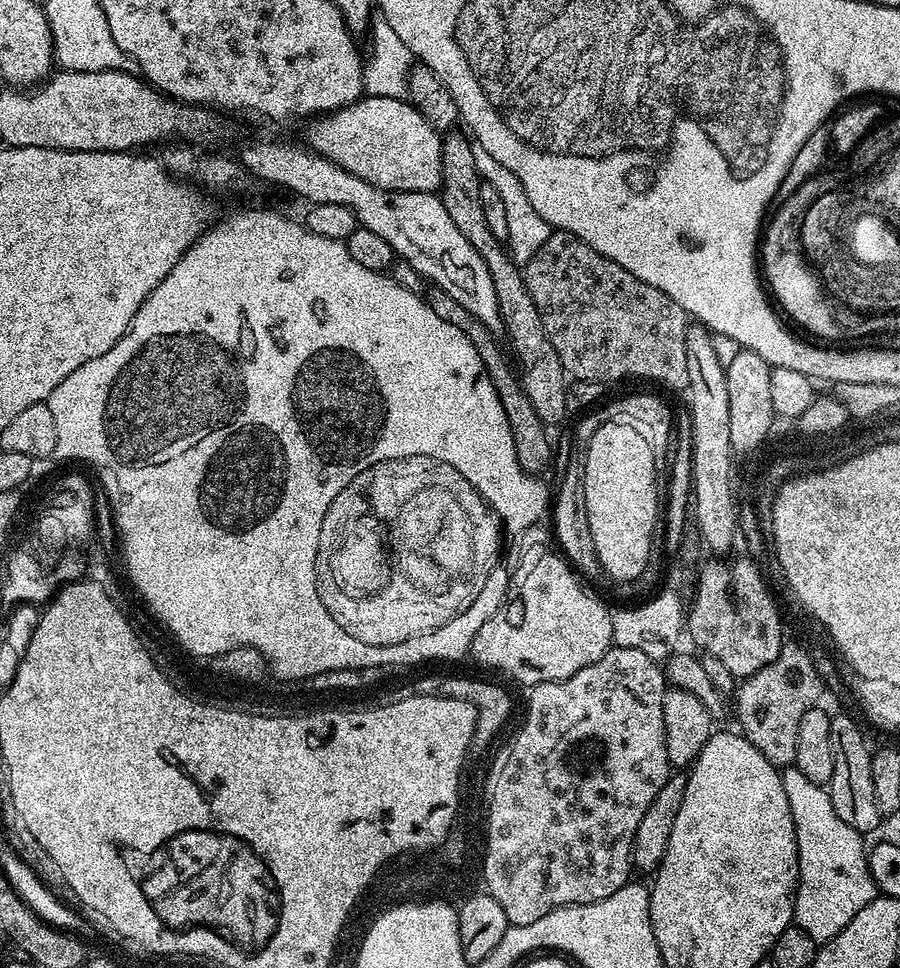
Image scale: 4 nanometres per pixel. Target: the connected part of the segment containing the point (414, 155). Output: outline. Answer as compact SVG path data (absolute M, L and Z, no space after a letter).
M365 95L345 108L333 112L325 112L307 121L307 147L317 152L322 158L342 166L342 170L350 170L350 174L358 174L375 188L382 190L398 190L399 192L430 192L435 193L441 187L442 174L442 139L441 133L422 118L420 111L407 99L382 98L381 96Z

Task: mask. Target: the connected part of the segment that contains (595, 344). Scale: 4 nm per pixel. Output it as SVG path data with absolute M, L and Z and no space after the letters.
M559 230L553 231L546 238L545 244L530 258L527 264L523 265L522 271L526 282L526 290L530 290L530 298L534 298L534 306L538 306L538 318L542 318L546 338L550 338L550 346L554 346L554 351L557 352L565 373L573 381L589 380L592 384L607 386L611 380L624 380L627 376L641 376L644 380L657 380L658 383L665 384L668 388L687 389L686 334L690 327L690 317L688 313L682 310L682 306L678 306L678 302L674 302L674 298L662 294L662 290L658 290L658 286L650 286L650 282L642 282L642 278L634 278L634 274L630 274L630 270L618 266L618 262L598 254L598 250L594 250L574 234Z

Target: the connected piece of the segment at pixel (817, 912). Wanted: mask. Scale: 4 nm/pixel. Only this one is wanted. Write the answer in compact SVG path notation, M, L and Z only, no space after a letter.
M795 766L783 769L780 777L786 789L786 802L790 802L790 818L794 818L798 842L800 880L796 884L796 905L792 911L794 924L823 946L878 895L870 874L865 837L838 818L827 787L810 782Z

